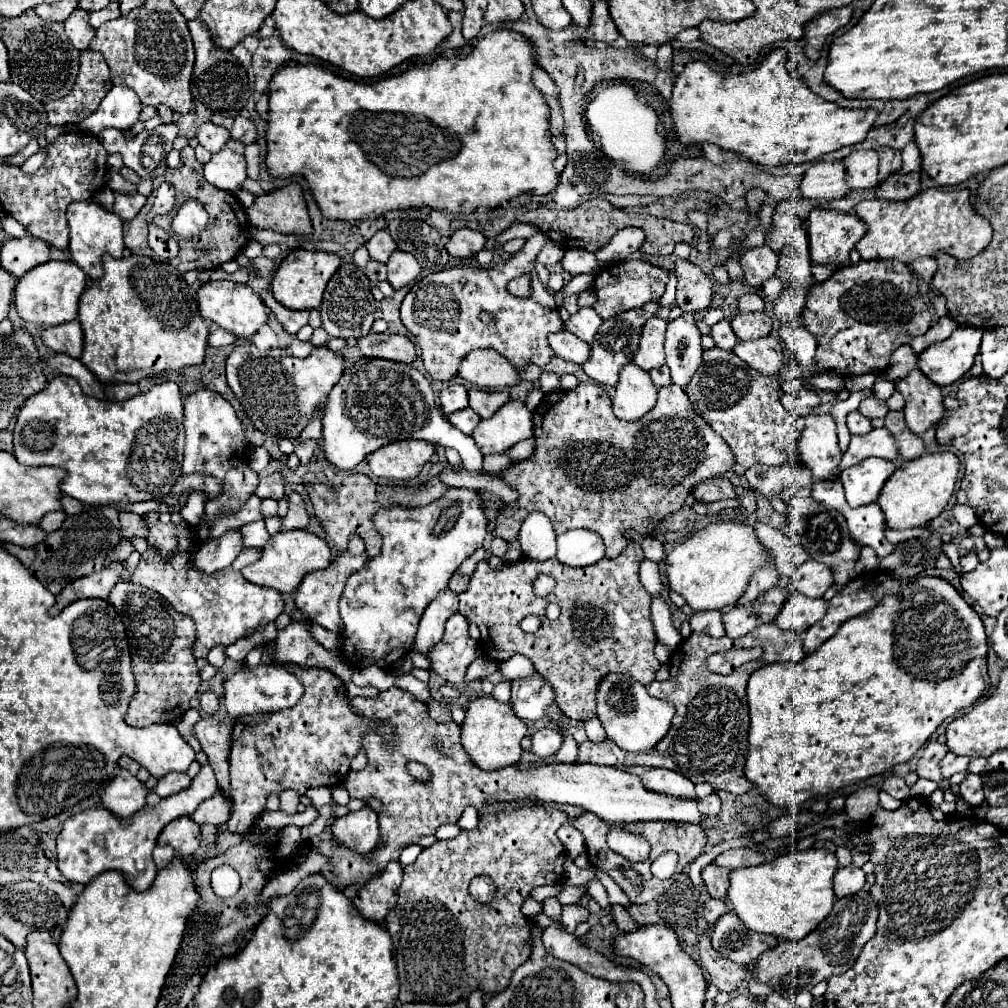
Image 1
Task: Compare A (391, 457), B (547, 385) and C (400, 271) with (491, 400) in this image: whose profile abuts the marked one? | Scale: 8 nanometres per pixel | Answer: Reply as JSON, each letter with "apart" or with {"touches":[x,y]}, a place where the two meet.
{"A":"apart","B":"apart","C":"apart"}

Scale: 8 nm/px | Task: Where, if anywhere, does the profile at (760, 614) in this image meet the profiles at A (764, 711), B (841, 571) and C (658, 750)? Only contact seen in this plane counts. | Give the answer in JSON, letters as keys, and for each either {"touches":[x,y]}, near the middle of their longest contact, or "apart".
{"A":"apart","B":"apart","C":{"touches":[748,632]}}

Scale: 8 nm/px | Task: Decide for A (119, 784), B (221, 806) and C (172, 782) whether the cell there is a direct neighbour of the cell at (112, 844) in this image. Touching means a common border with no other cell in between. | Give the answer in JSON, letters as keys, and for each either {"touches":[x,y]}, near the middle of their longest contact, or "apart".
{"A":{"touches":[120,816]},"B":{"touches":[202,802]},"C":{"touches":[179,791]}}

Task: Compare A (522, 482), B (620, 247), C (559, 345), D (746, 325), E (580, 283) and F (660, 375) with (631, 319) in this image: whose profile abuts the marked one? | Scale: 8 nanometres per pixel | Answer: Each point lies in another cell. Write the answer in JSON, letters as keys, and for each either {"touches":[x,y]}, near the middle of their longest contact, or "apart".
{"A":{"touches":[598,383]},"B":"apart","C":{"touches":[588,356]},"D":"apart","E":"apart","F":"apart"}

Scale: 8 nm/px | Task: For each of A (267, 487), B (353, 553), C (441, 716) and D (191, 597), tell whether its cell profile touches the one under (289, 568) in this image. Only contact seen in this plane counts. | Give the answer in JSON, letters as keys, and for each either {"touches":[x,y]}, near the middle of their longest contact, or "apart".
{"A":"apart","B":{"touches":[310,572]},"C":"apart","D":{"touches":[255,583]}}

